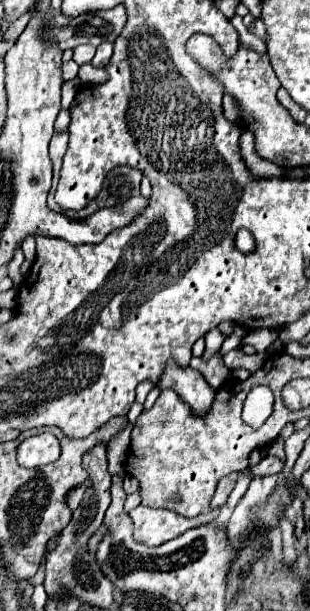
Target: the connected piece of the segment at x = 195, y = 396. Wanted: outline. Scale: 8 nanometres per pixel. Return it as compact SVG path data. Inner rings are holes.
M173 362L167 364L159 384L161 390L175 390L177 396L189 404L189 408L193 410L193 414L205 418L209 406L213 406L213 398L215 398L215 390L207 384L207 380L201 376L201 372L193 370L193 368L181 368Z

